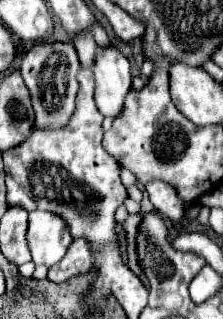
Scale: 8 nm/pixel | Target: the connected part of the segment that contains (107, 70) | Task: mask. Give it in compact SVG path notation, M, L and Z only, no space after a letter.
M106 48L98 54L94 64L94 78L96 78L96 106L102 116L118 118L124 110L126 94L132 88L130 64L128 60L114 48Z

